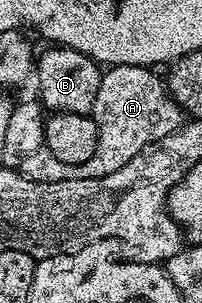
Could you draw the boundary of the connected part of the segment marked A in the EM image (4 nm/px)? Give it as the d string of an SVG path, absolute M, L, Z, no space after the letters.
M117 65L108 67L97 88L90 115L97 124L98 144L85 164L66 164L46 148L29 153L17 167L19 174L38 182L60 182L96 178L117 172L139 151L179 129L183 111L169 95L166 83L150 67Z

